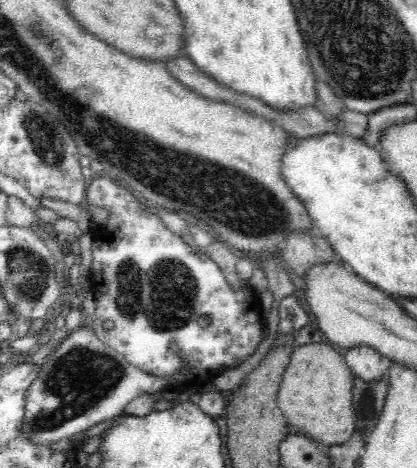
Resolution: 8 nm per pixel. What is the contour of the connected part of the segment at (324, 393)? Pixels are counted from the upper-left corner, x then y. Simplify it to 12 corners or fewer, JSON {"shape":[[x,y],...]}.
{"shape":[[326,341],[299,345],[277,404],[327,449],[356,430],[353,374]]}

